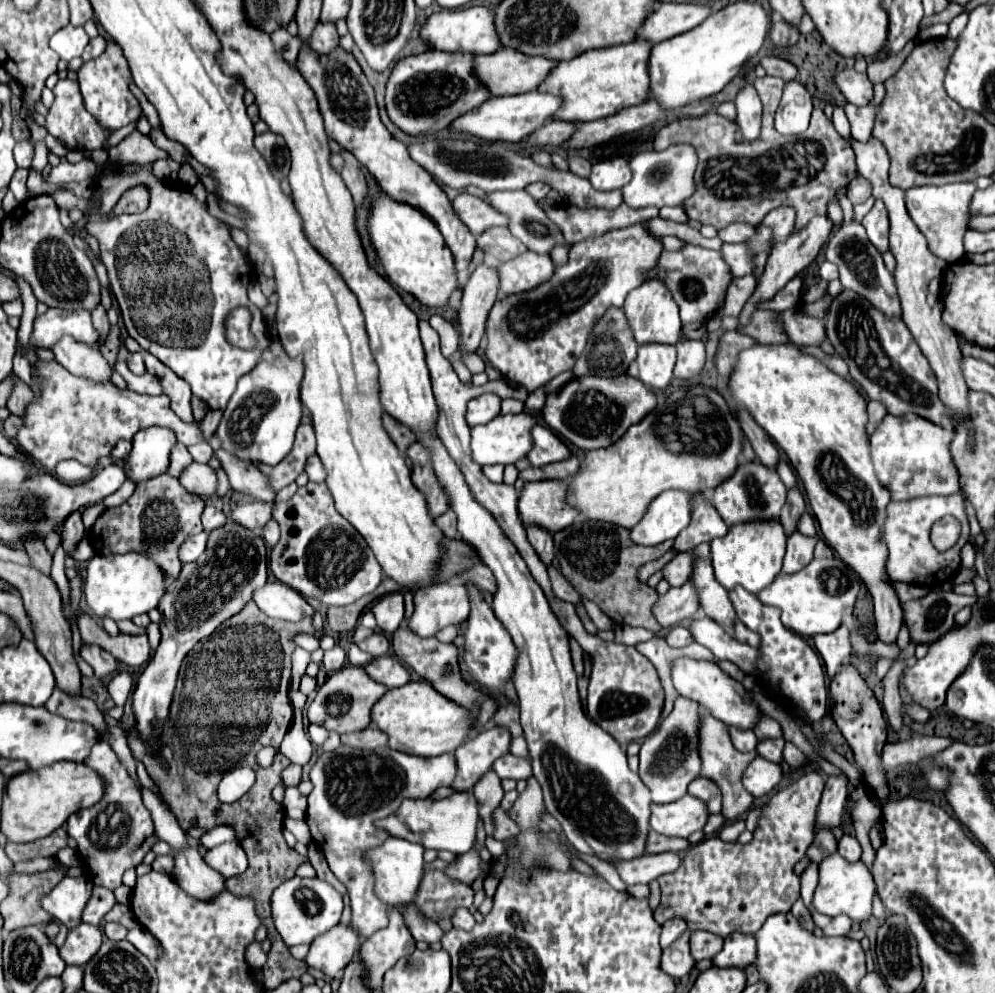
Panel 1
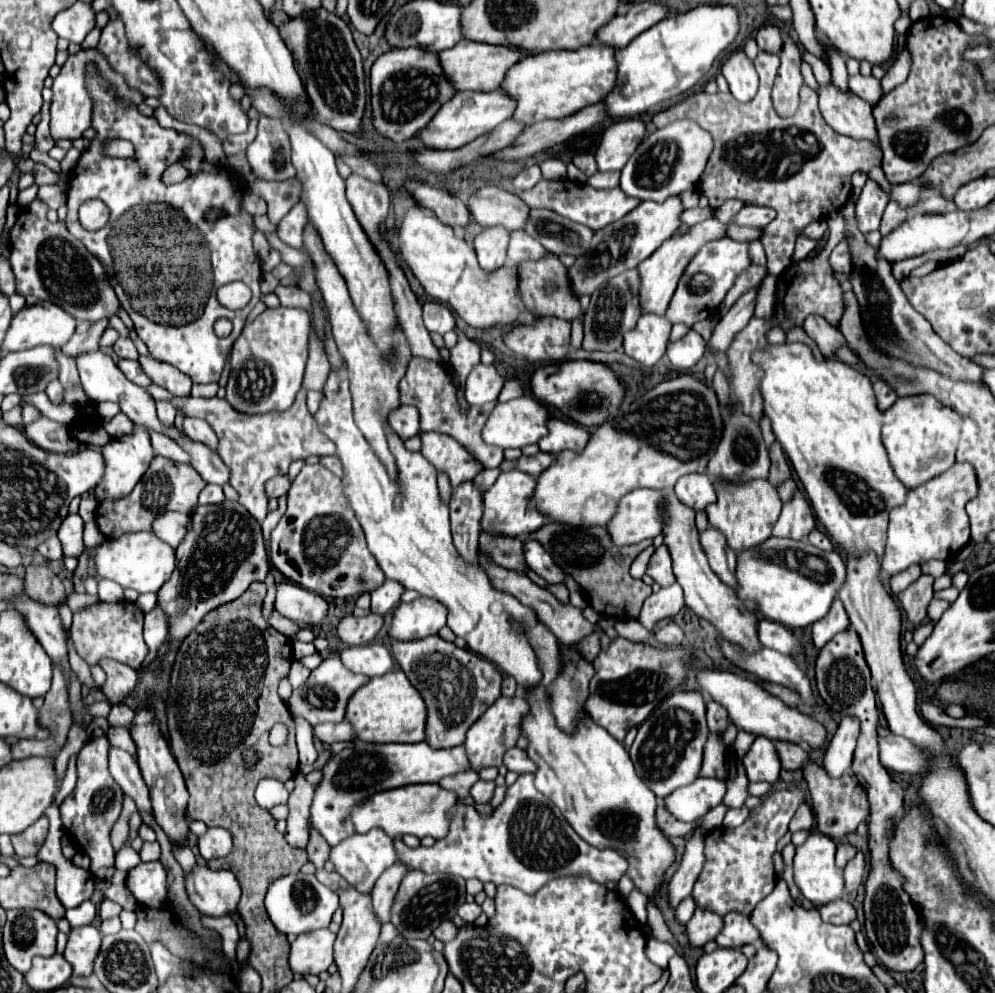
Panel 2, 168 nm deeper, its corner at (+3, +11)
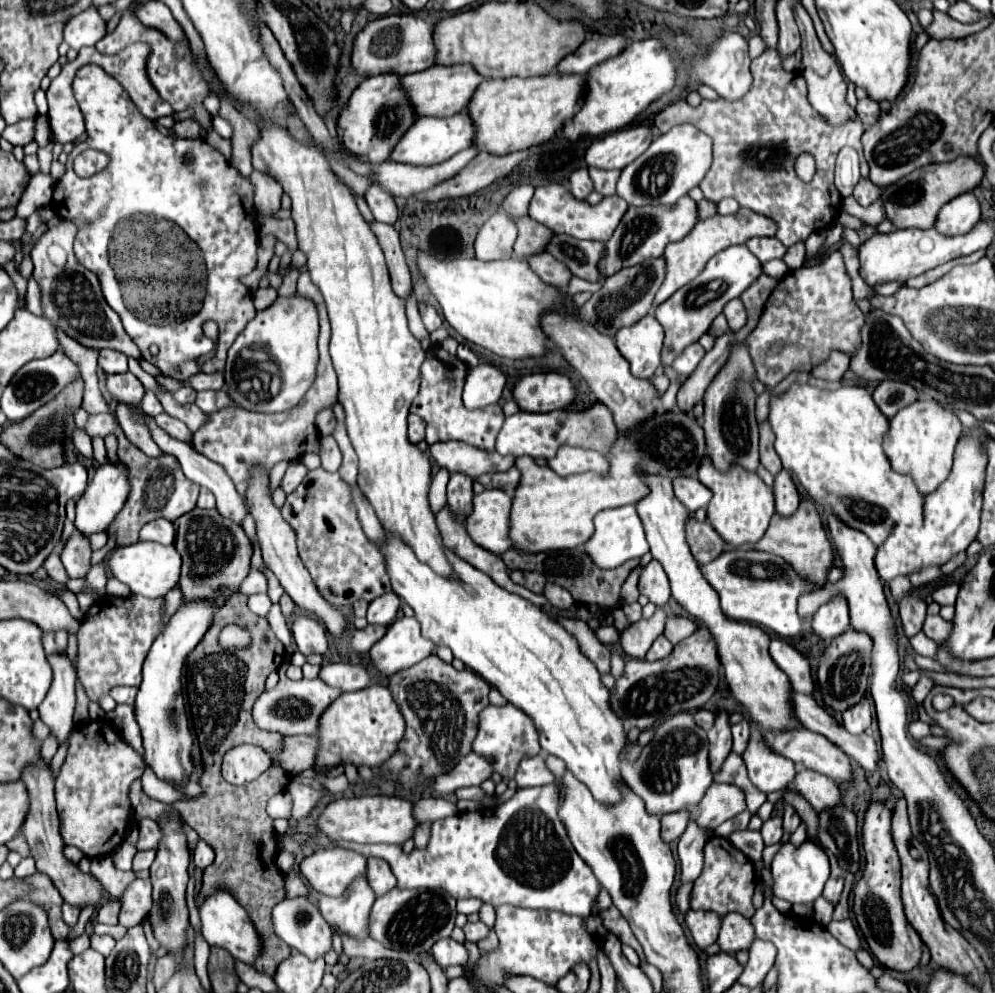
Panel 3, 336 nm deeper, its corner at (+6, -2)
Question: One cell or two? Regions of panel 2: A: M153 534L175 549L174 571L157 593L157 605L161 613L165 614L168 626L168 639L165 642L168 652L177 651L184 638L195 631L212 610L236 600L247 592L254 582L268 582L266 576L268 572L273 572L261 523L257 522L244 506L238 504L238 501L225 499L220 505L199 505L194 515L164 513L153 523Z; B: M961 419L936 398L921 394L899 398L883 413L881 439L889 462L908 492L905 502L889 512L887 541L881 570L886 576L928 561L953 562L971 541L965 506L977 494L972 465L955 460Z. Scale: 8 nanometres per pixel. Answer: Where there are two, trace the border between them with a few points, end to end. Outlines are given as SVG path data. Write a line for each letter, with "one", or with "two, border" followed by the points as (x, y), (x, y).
A: two, border (191, 515), (186, 536), (182, 543), (174, 548)
B: two, border (956, 461), (943, 472), (908, 489)

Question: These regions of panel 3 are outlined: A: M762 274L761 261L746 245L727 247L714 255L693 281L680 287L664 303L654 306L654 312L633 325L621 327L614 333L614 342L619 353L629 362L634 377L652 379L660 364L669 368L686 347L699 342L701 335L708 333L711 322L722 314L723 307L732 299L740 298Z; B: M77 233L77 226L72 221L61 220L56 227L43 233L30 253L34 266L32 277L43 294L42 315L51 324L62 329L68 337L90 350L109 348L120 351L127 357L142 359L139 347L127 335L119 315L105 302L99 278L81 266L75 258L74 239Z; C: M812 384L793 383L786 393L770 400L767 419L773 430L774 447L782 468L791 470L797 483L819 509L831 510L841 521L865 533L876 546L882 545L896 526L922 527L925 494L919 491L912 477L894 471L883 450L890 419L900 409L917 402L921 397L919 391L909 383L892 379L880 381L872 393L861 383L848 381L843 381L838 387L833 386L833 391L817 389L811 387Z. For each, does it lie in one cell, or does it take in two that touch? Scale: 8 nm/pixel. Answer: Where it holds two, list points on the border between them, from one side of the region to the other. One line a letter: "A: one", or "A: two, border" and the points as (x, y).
A: two, border (654, 312), (654, 317), (663, 330), (663, 341), (659, 355), (662, 363)
B: one
C: two, border (872, 393), (873, 402), (889, 419)

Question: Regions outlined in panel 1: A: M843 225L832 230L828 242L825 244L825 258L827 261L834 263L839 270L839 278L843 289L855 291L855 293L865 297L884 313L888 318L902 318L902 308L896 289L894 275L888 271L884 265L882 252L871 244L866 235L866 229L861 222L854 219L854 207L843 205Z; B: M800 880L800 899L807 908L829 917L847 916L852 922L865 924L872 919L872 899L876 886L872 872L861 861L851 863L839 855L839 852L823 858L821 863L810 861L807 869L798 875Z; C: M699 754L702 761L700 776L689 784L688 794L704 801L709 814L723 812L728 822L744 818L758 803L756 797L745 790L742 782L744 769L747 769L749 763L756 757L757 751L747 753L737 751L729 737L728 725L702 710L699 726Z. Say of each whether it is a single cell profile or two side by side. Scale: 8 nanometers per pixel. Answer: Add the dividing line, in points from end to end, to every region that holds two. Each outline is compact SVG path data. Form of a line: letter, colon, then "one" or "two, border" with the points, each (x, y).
A: one
B: two, border (818, 864), (817, 881), (810, 903), (811, 908)
C: two, border (699, 777), (705, 776), (711, 779), (719, 788), (722, 811)

